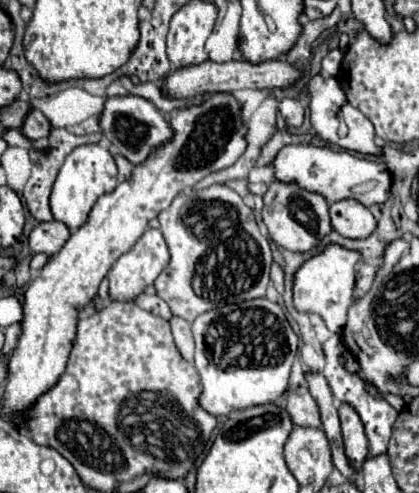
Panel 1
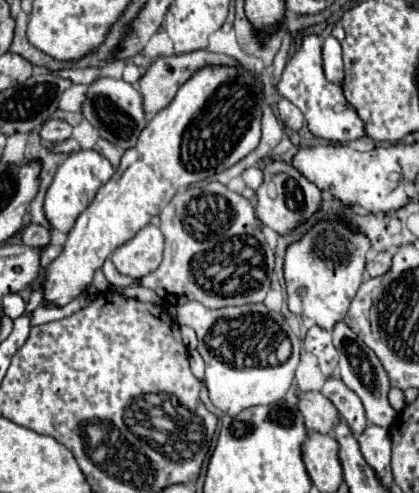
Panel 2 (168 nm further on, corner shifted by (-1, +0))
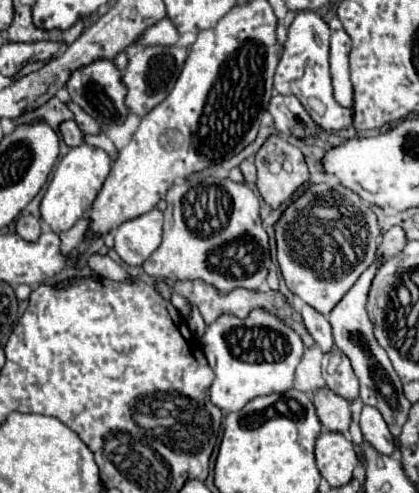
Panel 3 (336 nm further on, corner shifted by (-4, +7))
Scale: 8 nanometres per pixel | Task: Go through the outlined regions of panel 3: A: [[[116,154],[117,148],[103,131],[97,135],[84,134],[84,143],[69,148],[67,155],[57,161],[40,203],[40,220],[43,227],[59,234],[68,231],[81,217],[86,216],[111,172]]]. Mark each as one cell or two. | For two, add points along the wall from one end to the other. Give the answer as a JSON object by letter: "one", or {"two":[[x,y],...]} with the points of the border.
{"A":{"two":[[84,143],[87,142],[98,146],[114,157]]}}

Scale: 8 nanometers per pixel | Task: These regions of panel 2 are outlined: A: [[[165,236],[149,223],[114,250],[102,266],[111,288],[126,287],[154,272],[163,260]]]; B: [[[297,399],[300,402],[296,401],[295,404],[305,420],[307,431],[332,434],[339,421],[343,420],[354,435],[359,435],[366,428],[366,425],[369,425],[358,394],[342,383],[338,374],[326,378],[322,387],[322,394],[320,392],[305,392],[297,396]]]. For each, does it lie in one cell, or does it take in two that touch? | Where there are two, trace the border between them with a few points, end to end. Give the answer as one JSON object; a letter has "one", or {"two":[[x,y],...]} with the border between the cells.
{"A":{"two":[[111,257],[111,262],[121,273],[129,275],[135,280]]},"B":{"two":[[322,393],[335,407],[342,419]]}}

